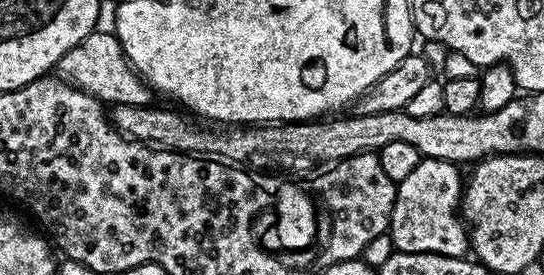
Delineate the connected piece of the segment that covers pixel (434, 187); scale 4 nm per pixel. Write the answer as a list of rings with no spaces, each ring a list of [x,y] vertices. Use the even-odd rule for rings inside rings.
[[[423,157],[416,169],[397,183],[389,230],[395,251],[432,253],[457,259],[467,254],[468,232],[460,218],[464,175],[458,171],[461,170],[457,163]]]

